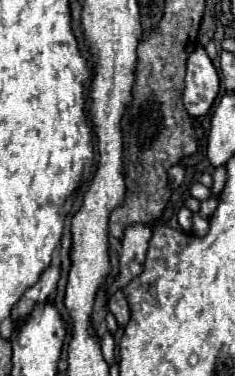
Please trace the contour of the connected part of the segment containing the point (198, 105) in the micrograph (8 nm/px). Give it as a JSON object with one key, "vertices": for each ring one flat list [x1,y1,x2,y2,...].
{"vertices":[[197,48,187,60,187,76,185,76,185,92,183,104,185,110,193,116,205,116,213,106,213,100,219,92,219,76,209,60,205,48]]}

